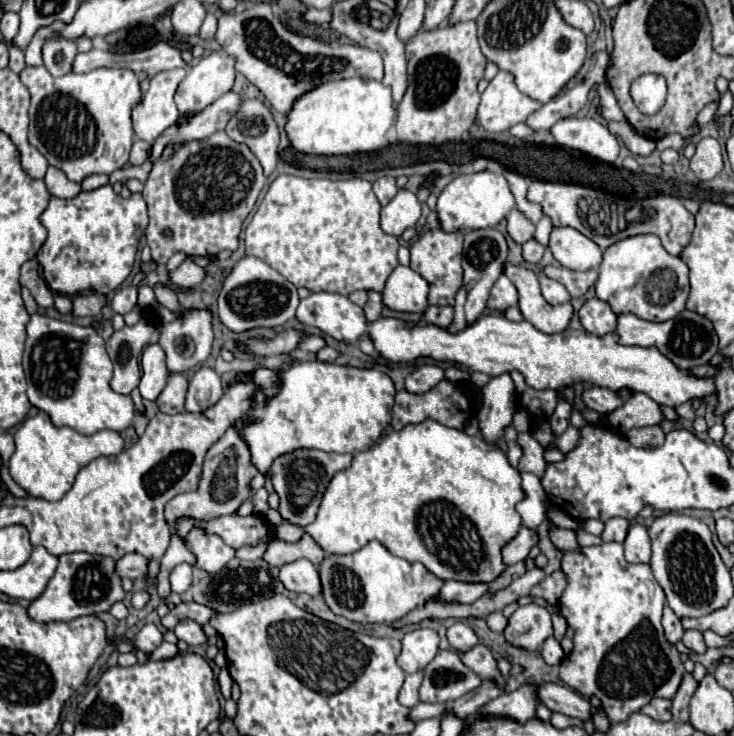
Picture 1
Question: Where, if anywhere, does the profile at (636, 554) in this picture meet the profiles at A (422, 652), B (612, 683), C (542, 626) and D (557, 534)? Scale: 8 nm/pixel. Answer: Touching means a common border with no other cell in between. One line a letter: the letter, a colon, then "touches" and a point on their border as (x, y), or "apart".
A: apart
B: touches (630, 561)
C: apart
D: apart

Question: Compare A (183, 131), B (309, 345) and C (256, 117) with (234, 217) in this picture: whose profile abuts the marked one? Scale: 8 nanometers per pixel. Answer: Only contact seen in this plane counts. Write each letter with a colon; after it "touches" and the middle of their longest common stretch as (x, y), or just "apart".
A: touches (187, 141)
B: apart
C: touches (250, 150)

